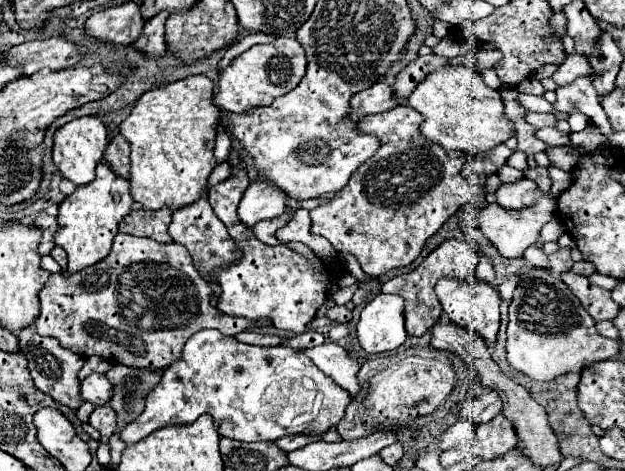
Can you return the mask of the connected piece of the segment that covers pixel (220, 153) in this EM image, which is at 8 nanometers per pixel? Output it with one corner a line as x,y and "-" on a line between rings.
218,131
218,135
216,135
216,145
214,145
214,159
216,159
216,163
226,161
228,155
230,155
230,149
232,149
230,135
228,135
226,131

